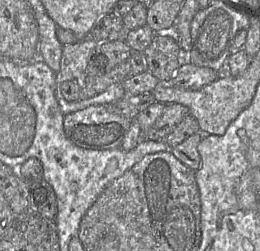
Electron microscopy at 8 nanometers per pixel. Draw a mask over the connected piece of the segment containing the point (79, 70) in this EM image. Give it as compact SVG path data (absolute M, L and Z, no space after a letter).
M85 38L75 44L64 45L60 69L56 73L56 83L84 79L88 76L86 75L87 64L97 44L93 39Z

